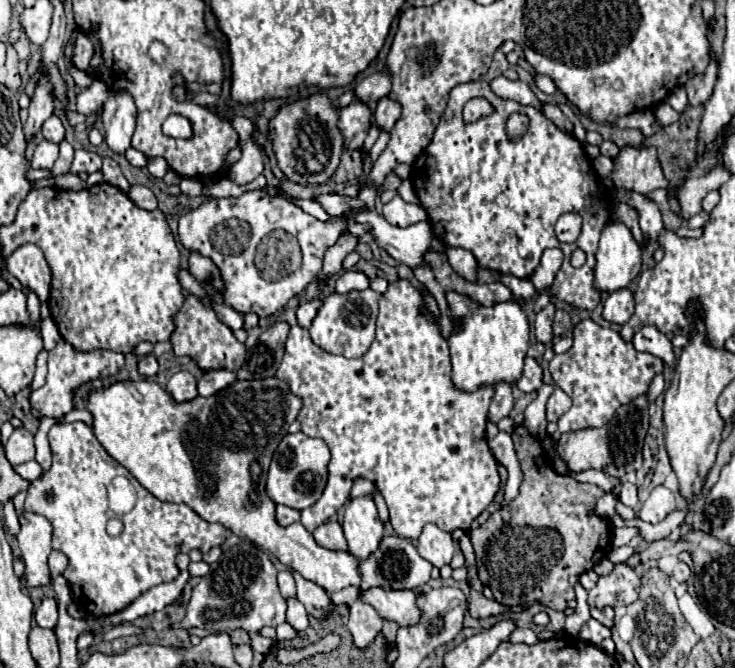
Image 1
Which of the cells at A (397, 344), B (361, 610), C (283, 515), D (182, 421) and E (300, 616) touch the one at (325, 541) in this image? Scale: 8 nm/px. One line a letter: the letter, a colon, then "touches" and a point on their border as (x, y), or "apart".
A: touches (323, 522)
B: apart
C: apart
D: touches (326, 548)
E: apart

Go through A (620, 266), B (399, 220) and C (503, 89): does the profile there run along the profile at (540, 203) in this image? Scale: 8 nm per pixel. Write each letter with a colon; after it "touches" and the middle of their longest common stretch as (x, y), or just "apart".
A: touches (595, 259)
B: touches (425, 210)
C: touches (513, 99)

